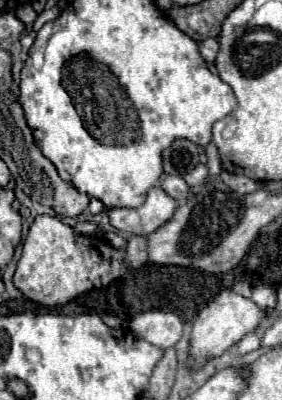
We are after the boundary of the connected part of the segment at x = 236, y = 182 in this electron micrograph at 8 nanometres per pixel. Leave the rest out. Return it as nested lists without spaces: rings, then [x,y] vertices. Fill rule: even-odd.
[[[225,170],[222,171],[220,178],[231,190],[241,195],[254,192],[263,187],[261,183],[244,175],[232,174]]]

